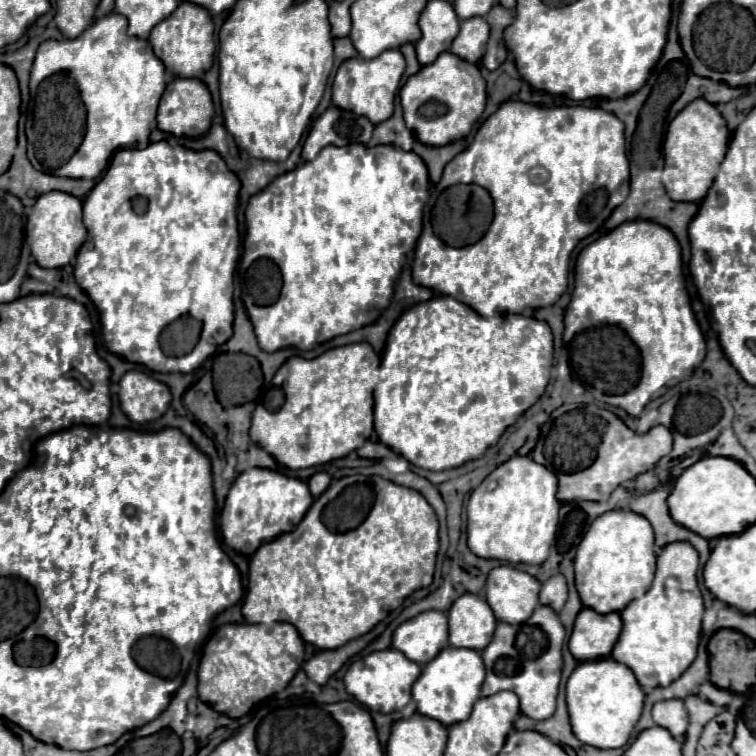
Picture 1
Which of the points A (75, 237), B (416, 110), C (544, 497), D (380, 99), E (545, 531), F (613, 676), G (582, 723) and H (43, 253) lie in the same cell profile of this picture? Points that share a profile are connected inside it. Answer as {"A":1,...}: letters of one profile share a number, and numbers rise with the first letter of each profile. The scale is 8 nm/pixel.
{"A":1,"B":2,"C":3,"D":4,"E":3,"F":5,"G":5,"H":1}

